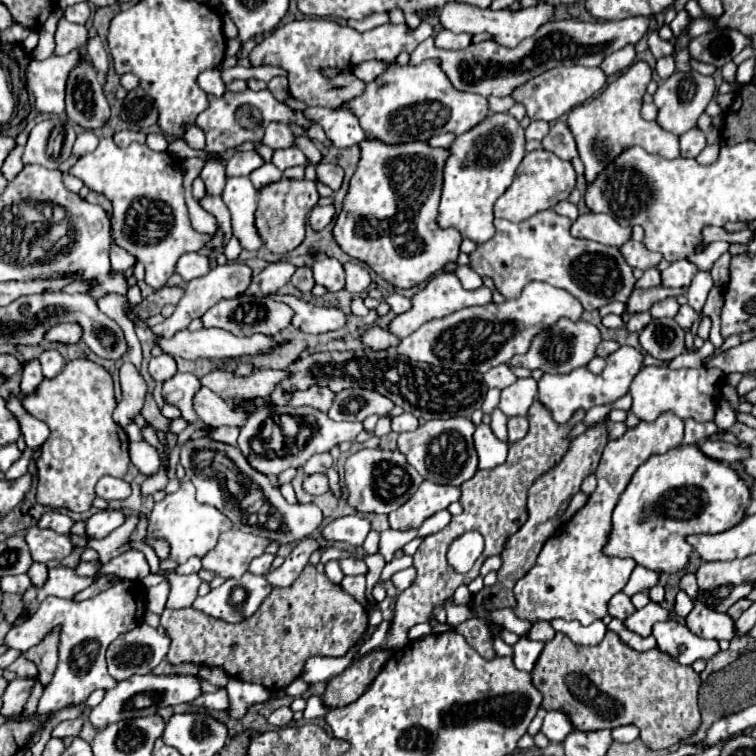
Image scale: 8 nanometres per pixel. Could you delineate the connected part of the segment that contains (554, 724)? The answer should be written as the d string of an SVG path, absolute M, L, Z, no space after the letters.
M548 711L546 717L544 717L544 723L542 723L542 729L540 729L552 743L562 743L564 737L574 731L572 729L572 721L568 721L568 715L566 713L560 713L560 711Z

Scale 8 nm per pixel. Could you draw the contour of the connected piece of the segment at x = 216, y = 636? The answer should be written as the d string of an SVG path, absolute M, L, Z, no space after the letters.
M306 565L300 577L286 589L274 587L272 593L264 599L260 609L244 619L242 623L230 625L218 619L208 617L206 613L200 613L192 607L184 609L164 609L160 625L166 629L168 637L172 639L170 651L166 659L170 663L196 663L196 665L218 665L222 667L230 677L250 681L250 683L262 683L270 691L286 689L300 673L308 657L324 655L324 657L338 657L344 655L356 639L366 631L368 627L368 613L366 609L340 585L334 585L324 573L320 573L314 565Z

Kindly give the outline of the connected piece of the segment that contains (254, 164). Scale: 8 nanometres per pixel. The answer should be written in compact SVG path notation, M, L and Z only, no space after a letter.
M238 151L226 167L226 175L250 175L254 169L258 169L264 163L264 159L258 155L258 151Z

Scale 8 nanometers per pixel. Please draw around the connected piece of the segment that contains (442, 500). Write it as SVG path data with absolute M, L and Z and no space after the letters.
M424 481L418 491L406 501L402 507L388 515L392 529L408 529L420 527L420 523L432 513L446 509L450 503L458 501L460 487L454 485L436 485L432 481Z

